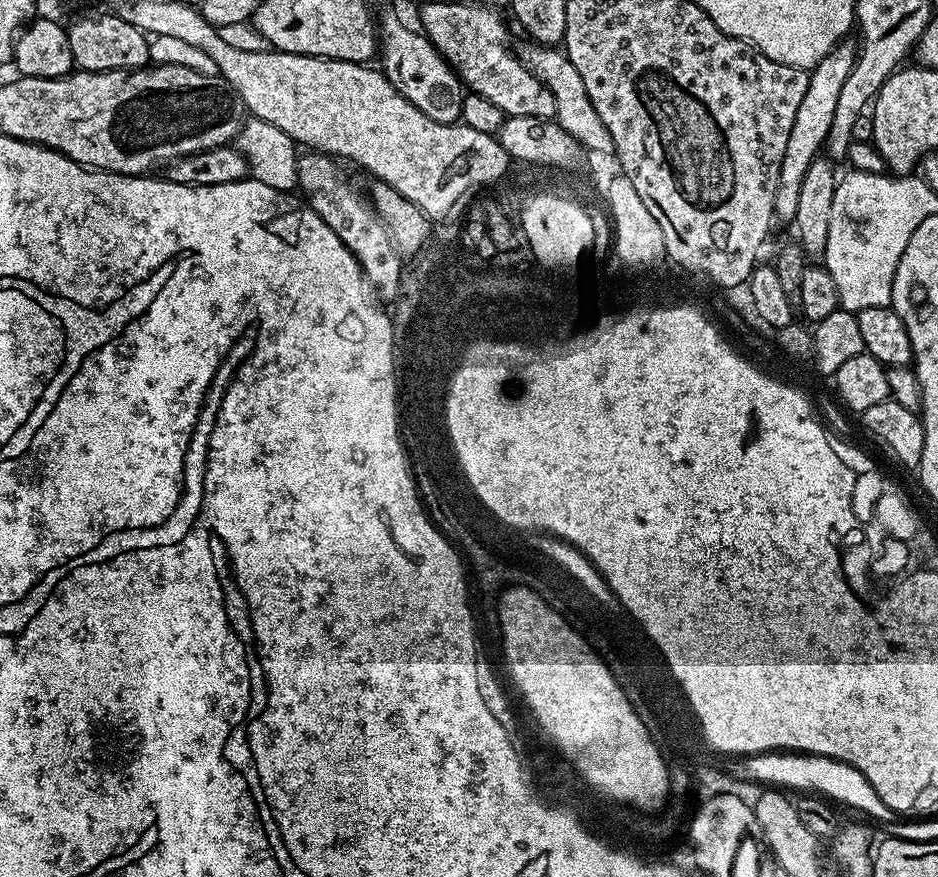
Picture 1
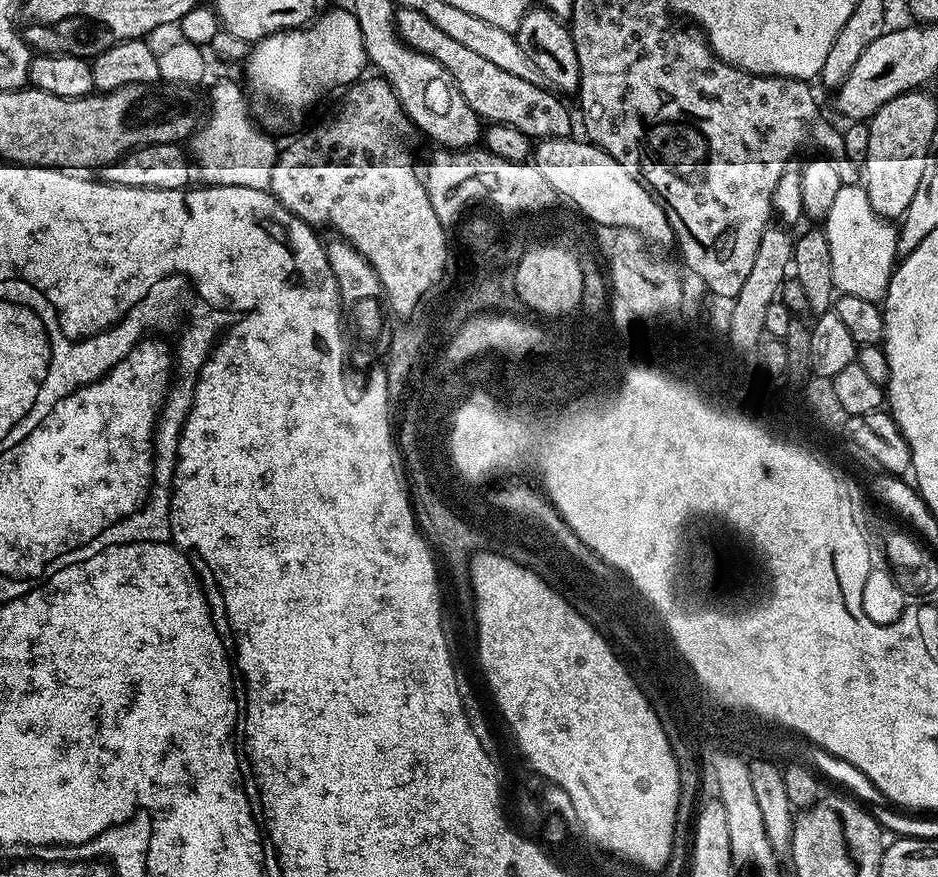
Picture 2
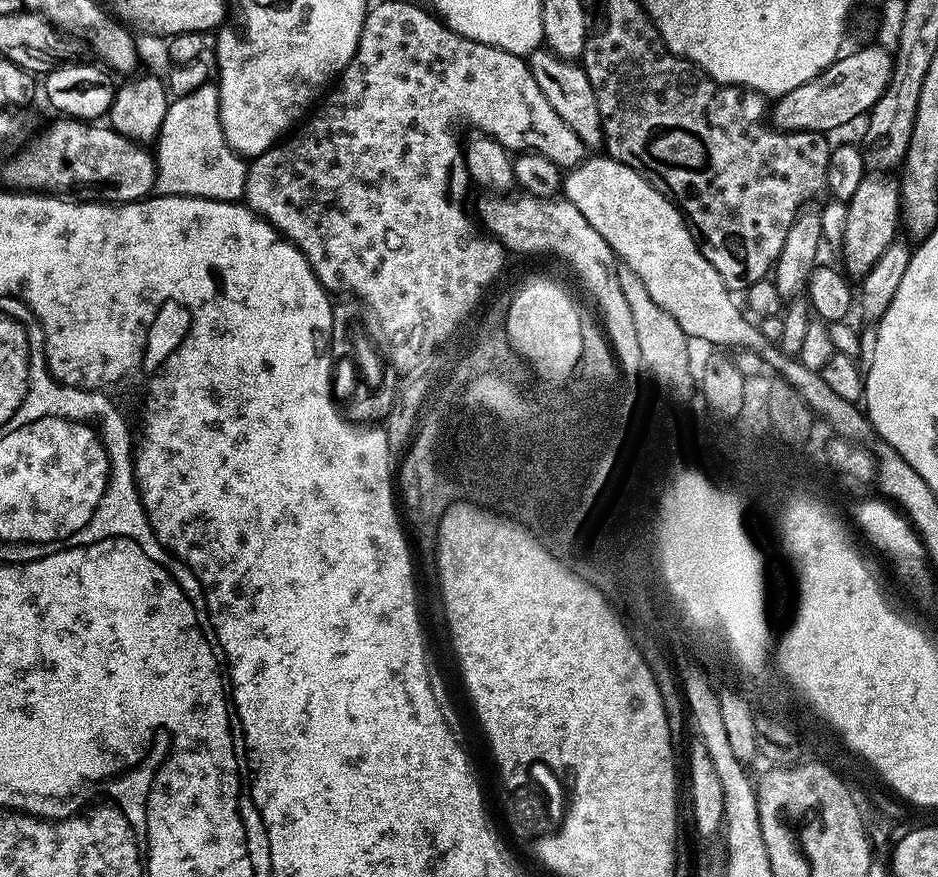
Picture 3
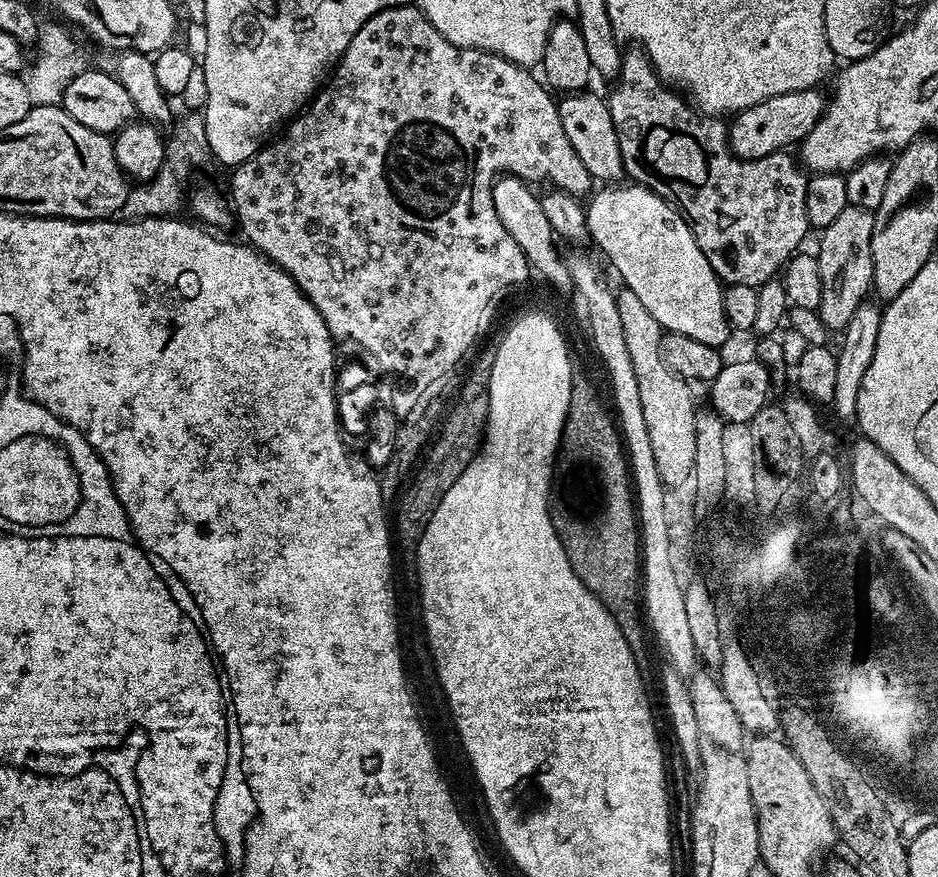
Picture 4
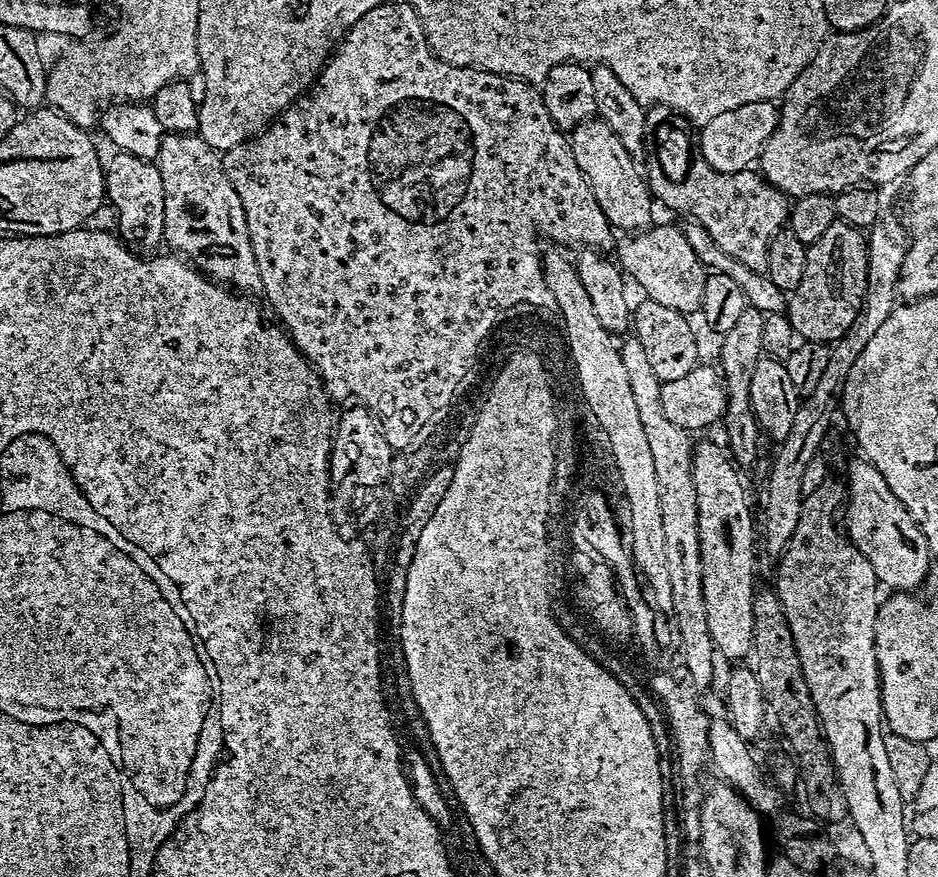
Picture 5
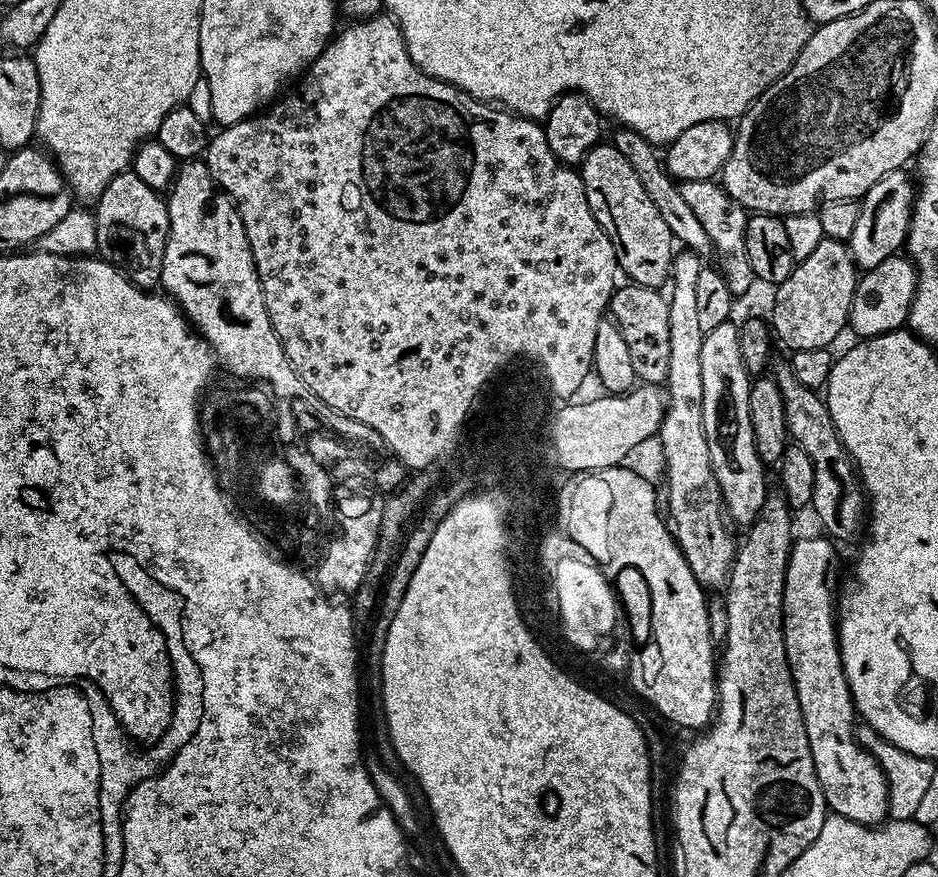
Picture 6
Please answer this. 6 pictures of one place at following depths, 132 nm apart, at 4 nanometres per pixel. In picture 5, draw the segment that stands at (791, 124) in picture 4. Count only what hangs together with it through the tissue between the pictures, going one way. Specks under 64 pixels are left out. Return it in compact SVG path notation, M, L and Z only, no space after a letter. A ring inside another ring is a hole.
M759 100L746 106L738 106L738 110L726 110L726 114L718 114L718 118L706 122L699 129L698 139L702 158L722 174L749 171L759 161L779 118L780 109L771 100Z

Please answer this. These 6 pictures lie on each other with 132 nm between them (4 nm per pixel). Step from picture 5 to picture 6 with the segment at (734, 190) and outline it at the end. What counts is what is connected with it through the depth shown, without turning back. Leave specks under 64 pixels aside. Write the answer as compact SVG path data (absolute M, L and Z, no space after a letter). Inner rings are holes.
M685 180L679 185L680 194L686 200L690 210L702 224L702 228L709 235L709 242L715 255L720 255L719 271L722 273L728 291L733 297L740 295L754 284L752 267L746 258L746 238L744 227L748 225L749 213L740 204L736 204L725 194L723 187L712 180Z

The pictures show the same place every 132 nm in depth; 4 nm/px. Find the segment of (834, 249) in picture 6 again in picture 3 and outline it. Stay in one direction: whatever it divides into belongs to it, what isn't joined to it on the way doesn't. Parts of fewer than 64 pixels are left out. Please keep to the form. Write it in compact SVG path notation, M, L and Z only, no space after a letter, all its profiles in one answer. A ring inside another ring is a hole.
M884 170L869 171L862 178L862 186L858 186L858 190L854 190L854 194L846 202L846 207L848 213L842 237L845 264L843 267L853 277L856 275L856 278L860 278L870 270L870 266L874 266L874 262L878 262L882 250L886 250L886 246L890 246L893 240L897 239L898 229L902 224L899 179Z

